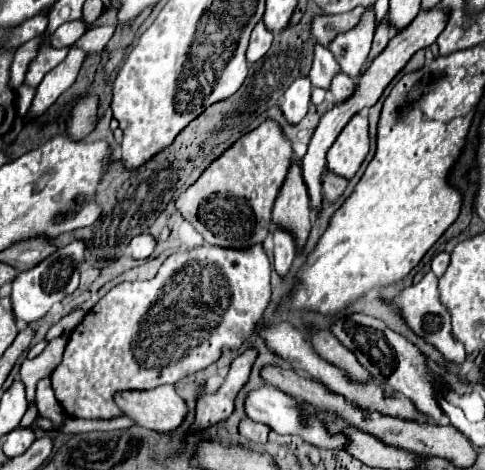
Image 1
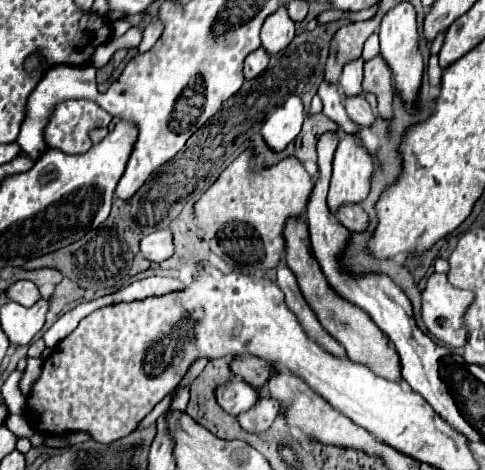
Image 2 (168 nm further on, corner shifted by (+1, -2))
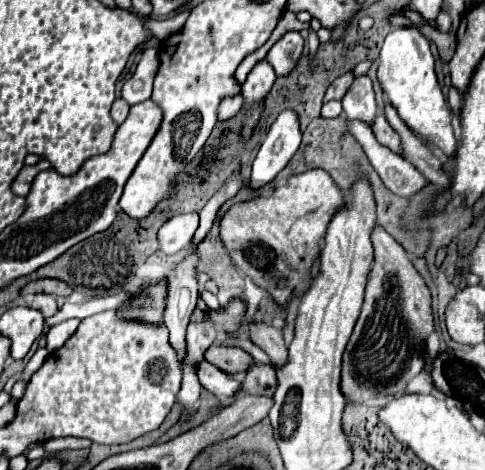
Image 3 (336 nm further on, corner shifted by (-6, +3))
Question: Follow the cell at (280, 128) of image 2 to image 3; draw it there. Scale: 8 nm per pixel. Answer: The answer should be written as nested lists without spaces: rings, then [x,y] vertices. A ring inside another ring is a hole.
[[[286,108],[278,114],[274,124],[270,126],[260,152],[252,164],[252,188],[260,188],[276,178],[276,174],[288,164],[288,160],[296,154],[302,140],[300,116]]]

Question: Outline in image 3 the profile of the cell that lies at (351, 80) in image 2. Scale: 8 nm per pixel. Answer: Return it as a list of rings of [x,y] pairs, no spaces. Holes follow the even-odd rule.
[[[366,74],[354,78],[352,86],[342,98],[342,108],[348,120],[364,120],[366,124],[372,124],[376,116],[376,100],[372,80]]]

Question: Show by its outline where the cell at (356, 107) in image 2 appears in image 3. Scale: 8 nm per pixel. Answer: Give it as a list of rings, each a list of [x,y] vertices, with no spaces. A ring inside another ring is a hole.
[[[376,114],[374,120],[376,120],[376,122],[372,124],[372,132],[374,132],[376,140],[378,140],[380,144],[388,146],[390,150],[394,150],[394,152],[400,154],[400,136],[392,130],[392,126],[388,124],[388,120],[386,120],[382,114]]]

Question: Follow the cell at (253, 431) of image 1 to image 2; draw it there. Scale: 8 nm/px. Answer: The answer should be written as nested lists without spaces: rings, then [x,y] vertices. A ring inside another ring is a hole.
[[[259,387],[257,391],[261,391],[261,397],[263,397],[261,403],[257,403],[257,407],[253,407],[253,411],[245,411],[245,415],[237,417],[241,427],[247,431],[253,431],[253,433],[261,433],[261,431],[269,429],[279,411],[277,399],[271,399],[271,395],[265,393],[265,387]]]

